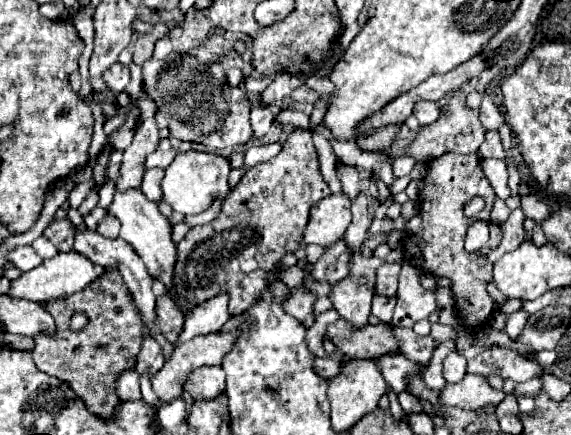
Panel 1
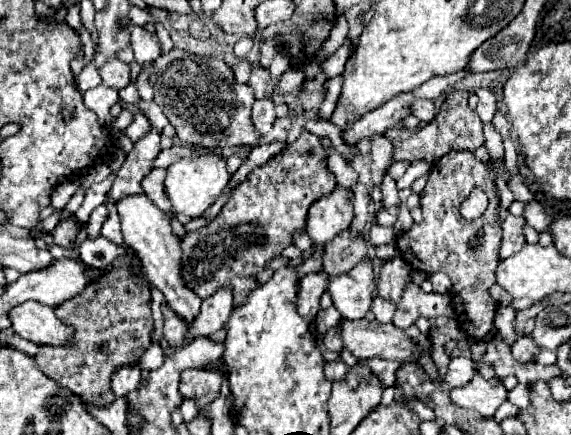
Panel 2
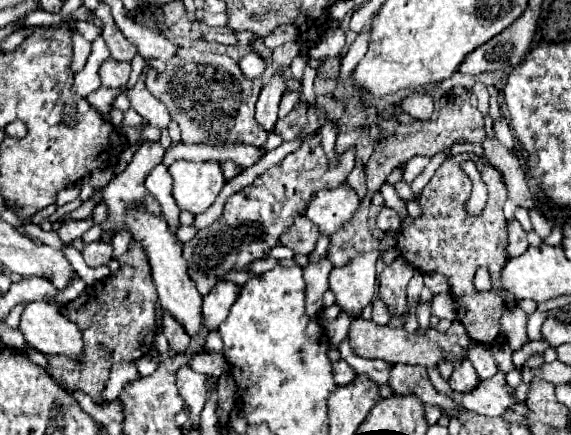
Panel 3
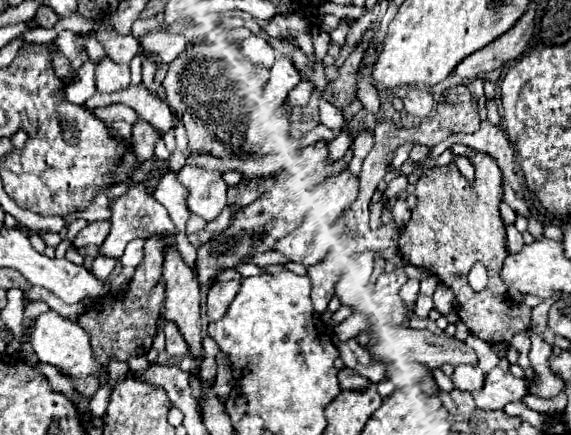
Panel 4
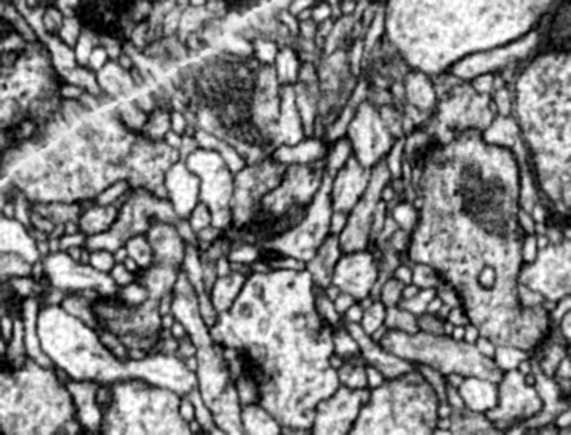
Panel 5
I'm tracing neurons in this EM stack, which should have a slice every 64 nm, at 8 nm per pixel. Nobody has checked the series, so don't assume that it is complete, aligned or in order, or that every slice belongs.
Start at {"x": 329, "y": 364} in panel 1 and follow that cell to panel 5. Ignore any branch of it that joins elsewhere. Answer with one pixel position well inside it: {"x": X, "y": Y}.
{"x": 351, "y": 376}

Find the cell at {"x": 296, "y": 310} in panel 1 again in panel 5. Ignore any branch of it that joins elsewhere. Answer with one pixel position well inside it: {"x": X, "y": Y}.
{"x": 322, "y": 267}

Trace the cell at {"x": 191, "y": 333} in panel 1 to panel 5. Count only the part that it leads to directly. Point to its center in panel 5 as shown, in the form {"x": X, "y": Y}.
{"x": 226, "y": 289}

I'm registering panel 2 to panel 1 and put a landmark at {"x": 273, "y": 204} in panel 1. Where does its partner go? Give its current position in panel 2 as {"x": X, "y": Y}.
{"x": 273, "y": 204}

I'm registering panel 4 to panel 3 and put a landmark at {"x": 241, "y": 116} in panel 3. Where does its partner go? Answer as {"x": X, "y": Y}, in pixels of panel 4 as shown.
{"x": 252, "y": 121}

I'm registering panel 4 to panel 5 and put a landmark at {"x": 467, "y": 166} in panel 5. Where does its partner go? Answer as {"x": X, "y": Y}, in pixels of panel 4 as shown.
{"x": 455, "y": 165}

